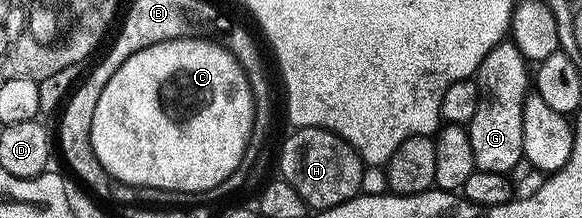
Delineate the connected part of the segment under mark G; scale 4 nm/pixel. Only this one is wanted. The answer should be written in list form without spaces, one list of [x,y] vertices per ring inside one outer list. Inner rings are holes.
[[[509,38],[495,45],[487,54],[487,58],[483,58],[483,62],[477,67],[475,79],[477,88],[481,91],[479,110],[467,126],[473,167],[476,171],[509,174],[517,163],[522,163],[524,150],[521,106],[527,95],[526,89],[531,84],[530,73],[529,76],[525,73],[525,67],[525,57]]]

